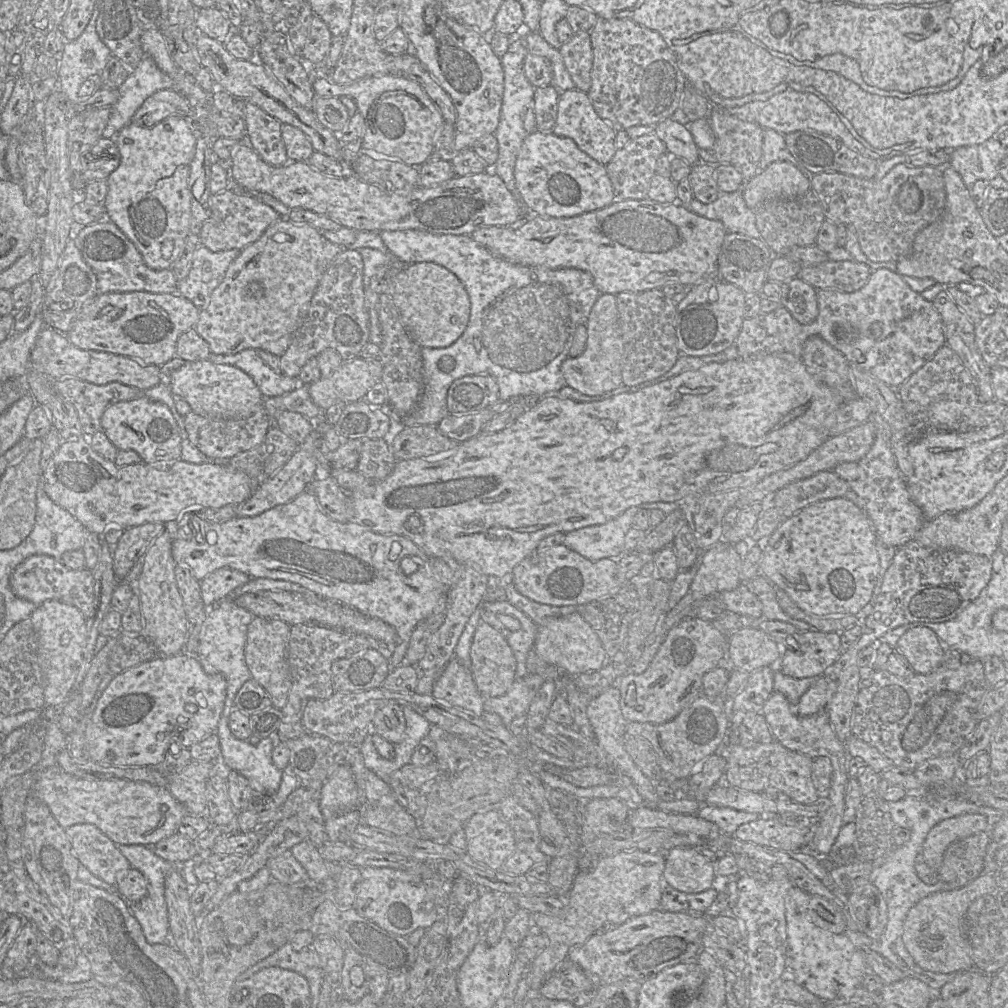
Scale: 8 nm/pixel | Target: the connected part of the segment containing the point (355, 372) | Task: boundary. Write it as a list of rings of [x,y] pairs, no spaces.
[[[356,357],[342,365],[330,376],[321,377],[307,386],[307,391],[316,406],[321,410],[329,410],[337,404],[349,404],[364,400],[368,391],[377,383],[382,382],[382,363],[379,359]]]

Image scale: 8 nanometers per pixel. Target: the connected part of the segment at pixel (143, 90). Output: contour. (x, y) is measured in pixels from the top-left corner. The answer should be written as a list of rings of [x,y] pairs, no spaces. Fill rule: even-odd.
[[[150,57],[144,58],[132,68],[128,78],[118,88],[120,96],[110,107],[110,117],[102,138],[112,138],[129,124],[133,115],[148,97],[164,89],[174,90],[174,81]]]

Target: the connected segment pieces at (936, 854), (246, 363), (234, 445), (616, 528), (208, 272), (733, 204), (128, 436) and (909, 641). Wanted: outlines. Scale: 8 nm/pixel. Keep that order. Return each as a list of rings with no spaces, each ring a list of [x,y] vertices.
[[[963,814],[945,819],[929,831],[921,854],[927,865],[938,871],[950,844],[979,832],[987,832],[991,826],[992,820],[980,814]]]
[[[252,348],[235,354],[211,353],[208,360],[235,366],[244,371],[254,380],[264,398],[284,395],[300,385],[297,377],[276,373]]]
[[[265,407],[242,419],[212,419],[192,412],[186,414],[183,420],[189,441],[199,451],[211,458],[231,458],[259,446],[268,429],[273,425]]]
[[[647,502],[631,506],[604,524],[587,526],[565,533],[562,544],[590,560],[619,558],[625,552],[625,535],[633,526],[635,515],[642,508],[659,509],[669,514],[678,509],[678,503]]]
[[[203,245],[198,246],[193,253],[191,270],[185,279],[177,282],[176,293],[201,310],[239,253],[239,249],[213,252]]]
[[[744,185],[734,192],[721,193],[714,202],[705,204],[693,198],[684,206],[697,215],[721,221],[730,233],[761,238],[755,212],[747,206],[744,199]]]
[[[143,396],[111,405],[101,417],[101,431],[118,450],[137,452],[142,462],[180,459],[181,434],[177,421],[168,406],[151,398]]]
[[[913,627],[899,638],[895,650],[907,660],[914,672],[928,674],[943,664],[947,648],[933,630]]]

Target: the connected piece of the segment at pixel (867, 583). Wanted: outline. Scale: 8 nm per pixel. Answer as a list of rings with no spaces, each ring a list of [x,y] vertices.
[[[845,497],[804,507],[785,519],[762,543],[760,573],[783,589],[803,611],[816,616],[857,614],[871,600],[880,569],[878,537],[872,523],[863,509]]]

